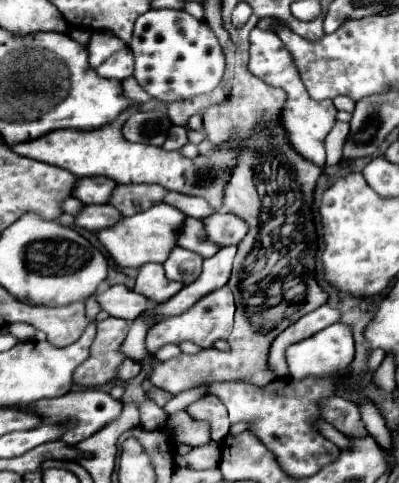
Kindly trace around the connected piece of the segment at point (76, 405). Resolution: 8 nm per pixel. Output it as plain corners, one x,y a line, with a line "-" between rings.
72,390
64,396
58,396
58,398
46,398
46,400
38,400
30,406
18,406
20,410
30,410
30,412
36,412
36,414
56,414
56,420
60,418
76,418
76,428
68,430
62,440
68,442
68,444
78,444
86,438
90,438
92,434
96,434
100,428
104,428
106,424
110,424
112,420
116,420
122,412
122,404
118,400
114,400
110,394
106,392
100,392
100,390

